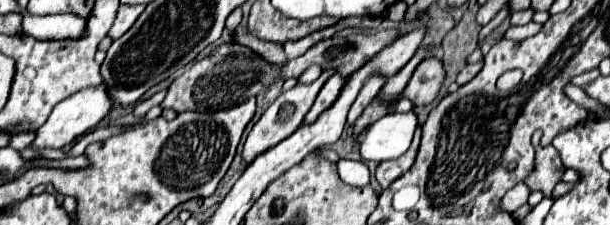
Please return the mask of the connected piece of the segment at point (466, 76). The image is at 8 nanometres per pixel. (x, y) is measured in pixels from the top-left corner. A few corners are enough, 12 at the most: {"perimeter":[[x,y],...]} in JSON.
{"perimeter":[[483,60],[467,66],[457,74],[459,86],[479,74],[483,68]]}

